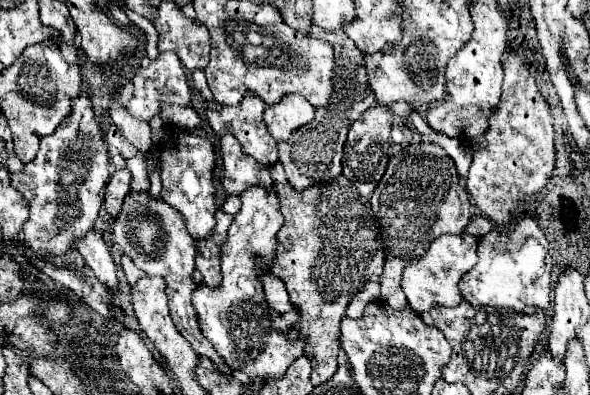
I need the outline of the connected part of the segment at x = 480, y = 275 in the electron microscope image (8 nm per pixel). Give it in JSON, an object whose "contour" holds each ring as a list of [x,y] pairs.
{"contour":[[[522,216],[516,226],[506,232],[492,230],[478,242],[478,264],[460,280],[462,298],[474,306],[510,308],[522,314],[548,310],[550,306],[550,272],[548,240],[538,224]]]}

